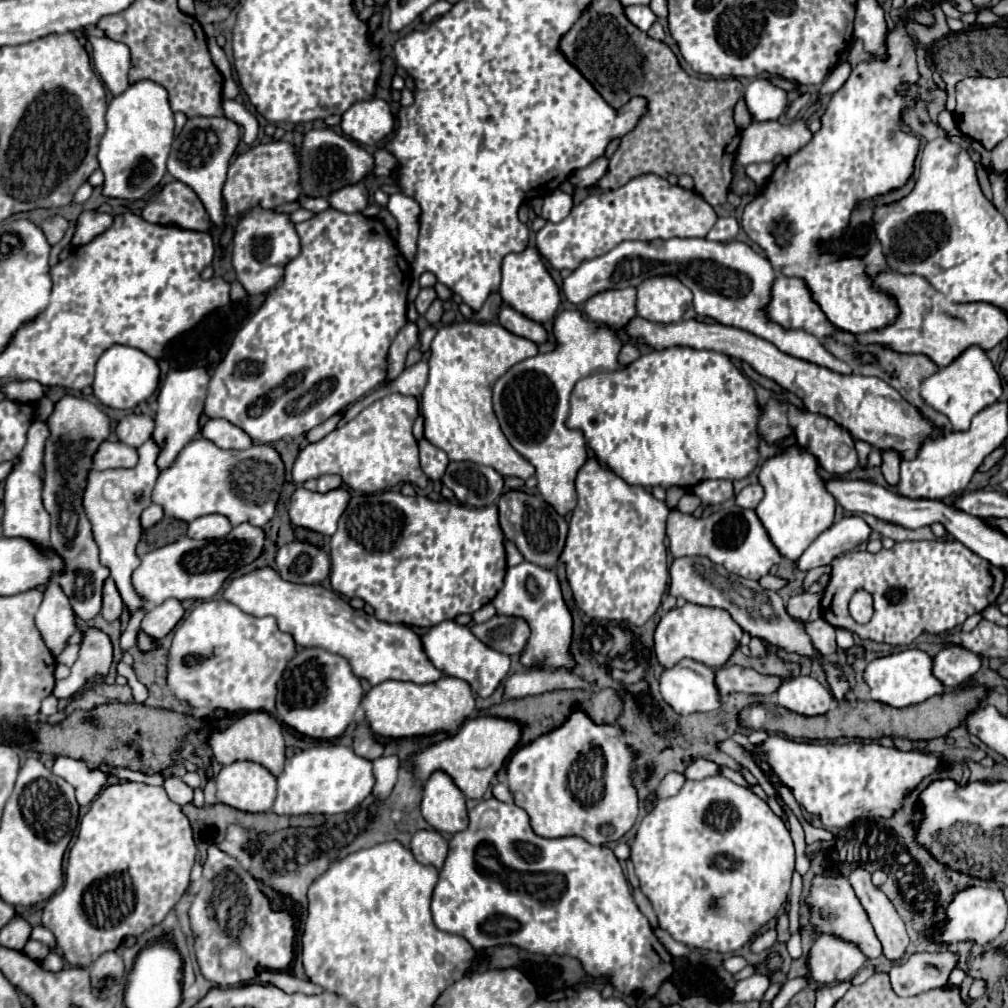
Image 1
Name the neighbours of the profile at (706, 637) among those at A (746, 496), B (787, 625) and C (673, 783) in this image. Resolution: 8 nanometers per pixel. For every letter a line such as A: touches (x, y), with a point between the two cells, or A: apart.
A: apart
B: touches (719, 608)
C: apart

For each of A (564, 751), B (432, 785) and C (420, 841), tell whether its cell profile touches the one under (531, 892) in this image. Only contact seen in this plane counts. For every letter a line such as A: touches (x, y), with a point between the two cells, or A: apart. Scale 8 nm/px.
A: touches (552, 837)
B: touches (464, 828)
C: touches (447, 854)

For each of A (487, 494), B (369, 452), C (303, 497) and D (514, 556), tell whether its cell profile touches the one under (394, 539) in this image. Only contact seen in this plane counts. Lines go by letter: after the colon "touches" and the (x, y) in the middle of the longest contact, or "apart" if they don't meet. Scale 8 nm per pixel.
A: touches (473, 507)
B: touches (369, 494)
C: touches (341, 514)
D: touches (505, 554)

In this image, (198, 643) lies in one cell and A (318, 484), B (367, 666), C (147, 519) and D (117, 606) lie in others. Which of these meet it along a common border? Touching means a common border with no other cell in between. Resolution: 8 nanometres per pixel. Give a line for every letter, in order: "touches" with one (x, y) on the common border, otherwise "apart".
A: apart
B: touches (263, 616)
C: apart
D: apart

